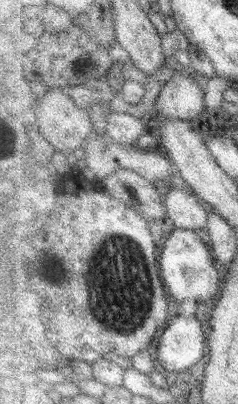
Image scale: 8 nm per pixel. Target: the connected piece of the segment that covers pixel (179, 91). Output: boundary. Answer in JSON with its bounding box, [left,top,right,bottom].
[155,67,206,122]

